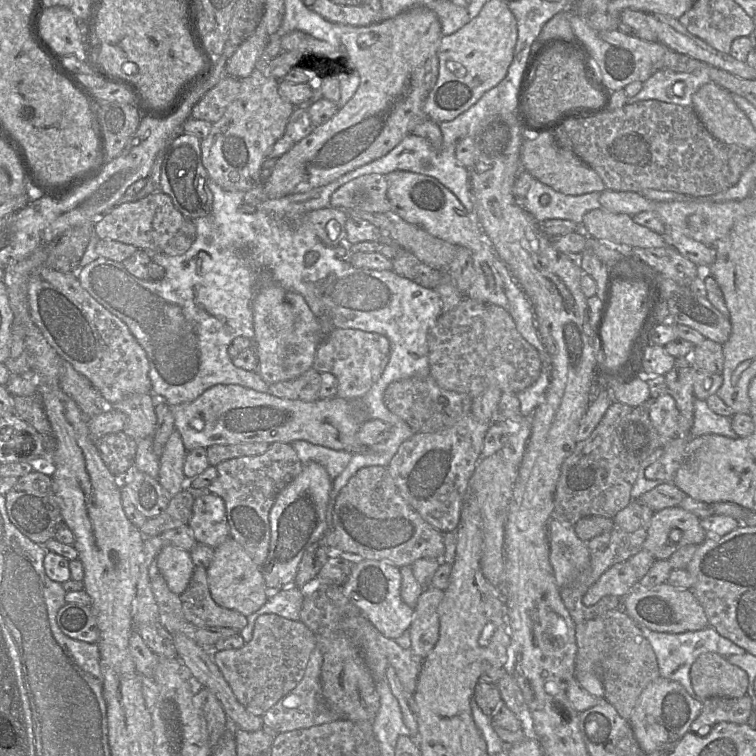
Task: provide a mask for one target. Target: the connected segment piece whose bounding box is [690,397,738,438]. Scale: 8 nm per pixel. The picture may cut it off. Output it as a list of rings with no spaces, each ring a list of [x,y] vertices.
[[[694,399],[694,421],[690,437],[716,434],[728,438],[738,436],[731,428],[730,418],[718,415],[709,409],[705,400]]]

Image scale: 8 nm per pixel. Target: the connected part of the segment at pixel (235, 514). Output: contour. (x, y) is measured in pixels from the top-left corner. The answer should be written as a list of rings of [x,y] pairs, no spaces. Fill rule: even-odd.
[[[283,442],[270,444],[261,455],[242,456],[216,465],[217,477],[207,488],[223,499],[230,536],[244,547],[259,567],[264,565],[270,547],[270,510],[279,493],[299,475],[302,468],[295,449]]]

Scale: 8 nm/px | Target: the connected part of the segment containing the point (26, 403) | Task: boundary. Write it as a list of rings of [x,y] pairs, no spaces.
[[[39,394],[13,396],[14,414],[34,427],[43,437],[47,454],[56,449],[56,437],[45,413]]]

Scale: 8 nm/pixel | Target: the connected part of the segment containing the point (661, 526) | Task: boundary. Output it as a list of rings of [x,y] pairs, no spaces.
[[[679,506],[666,508],[652,516],[643,549],[656,560],[668,560],[680,548],[698,546],[708,536],[693,513]]]

